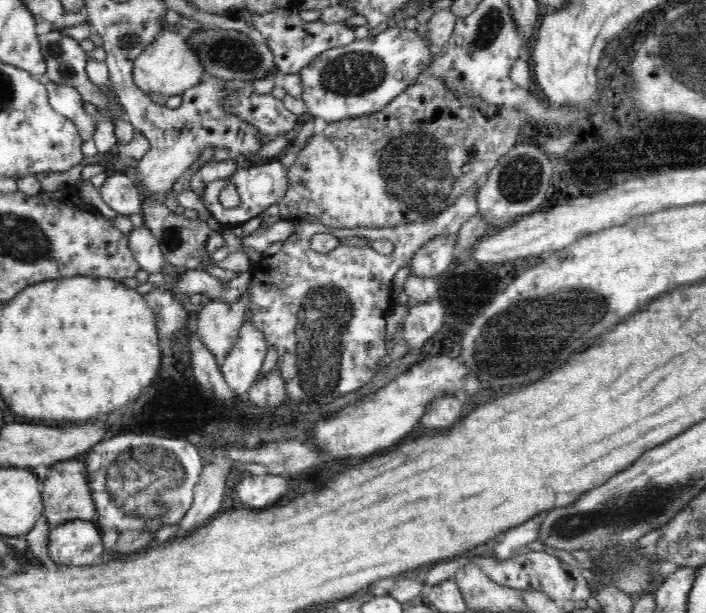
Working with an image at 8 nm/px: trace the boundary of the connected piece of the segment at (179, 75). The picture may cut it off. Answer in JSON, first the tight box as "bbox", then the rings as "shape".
{"bbox":[133,29,204,98],"shape":[[[166,29],[162,35],[148,44],[148,48],[135,60],[133,81],[144,93],[161,94],[165,98],[184,95],[185,90],[199,84],[204,78],[204,69],[194,49],[187,43],[185,31]]]}

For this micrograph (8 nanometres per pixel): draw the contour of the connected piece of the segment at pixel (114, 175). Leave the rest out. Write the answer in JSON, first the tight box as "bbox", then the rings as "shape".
{"bbox":[99,171,141,217],"shape":[[[111,171],[99,192],[106,205],[118,212],[118,215],[130,217],[141,212],[141,194],[124,172]]]}

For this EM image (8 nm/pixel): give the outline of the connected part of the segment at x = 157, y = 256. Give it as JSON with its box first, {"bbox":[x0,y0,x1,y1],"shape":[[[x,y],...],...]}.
{"bbox":[128,226,166,275],"shape":[[[145,226],[134,228],[128,236],[129,249],[134,259],[138,261],[139,269],[150,273],[150,275],[162,272],[166,260],[159,243],[151,234],[151,230]]]}

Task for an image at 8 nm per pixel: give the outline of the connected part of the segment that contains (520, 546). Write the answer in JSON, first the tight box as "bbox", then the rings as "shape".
{"bbox":[493,515,541,560],"shape":[[[534,515],[530,520],[504,531],[504,538],[502,538],[501,543],[495,546],[493,556],[500,560],[506,560],[518,553],[528,551],[526,545],[539,538],[541,524],[536,521],[536,518],[538,516]]]}

